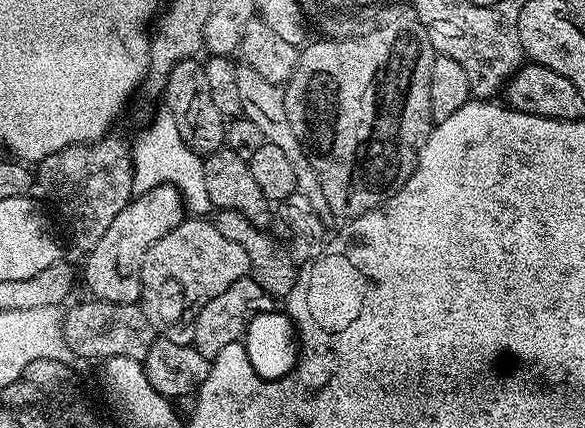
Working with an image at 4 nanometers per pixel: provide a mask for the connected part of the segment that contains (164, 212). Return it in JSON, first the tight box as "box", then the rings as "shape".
{"box":[83,186,185,304],"shape":[[[154,186],[132,197],[125,209],[117,212],[105,236],[97,240],[92,250],[86,251],[83,282],[92,299],[113,304],[135,304],[140,301],[139,265],[147,249],[165,232],[177,228],[185,217],[185,203],[176,187]]]}

